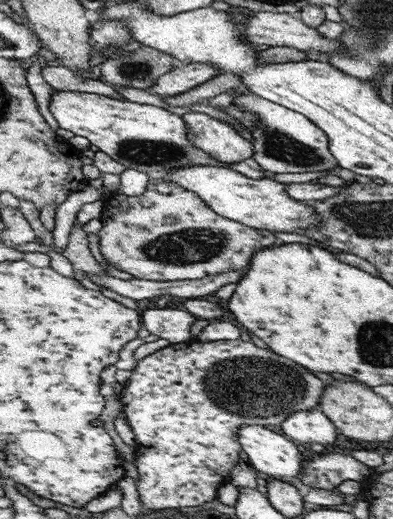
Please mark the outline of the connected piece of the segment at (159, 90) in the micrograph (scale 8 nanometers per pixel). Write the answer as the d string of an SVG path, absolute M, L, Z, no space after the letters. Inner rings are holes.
M207 62L184 64L161 75L148 91L165 99L167 96L175 96L192 90L195 86L205 83L219 74L221 74L221 70Z

